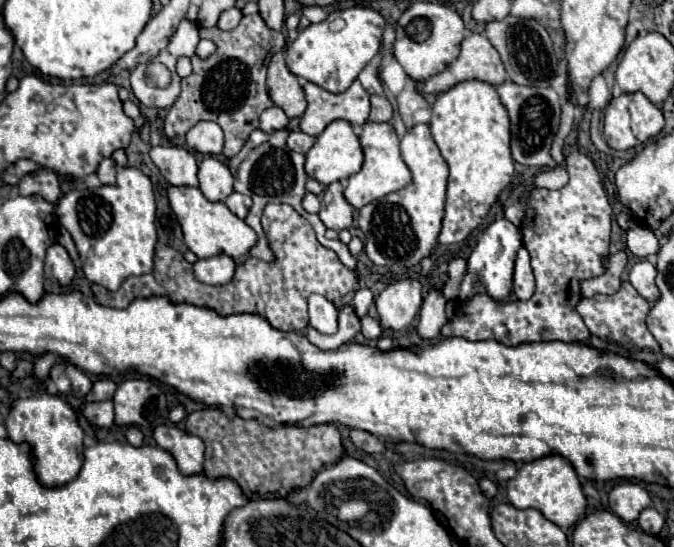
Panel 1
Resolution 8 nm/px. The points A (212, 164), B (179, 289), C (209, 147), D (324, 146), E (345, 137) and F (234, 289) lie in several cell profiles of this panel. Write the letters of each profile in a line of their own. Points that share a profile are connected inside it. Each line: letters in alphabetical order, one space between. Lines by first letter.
A
B F
C
D E

